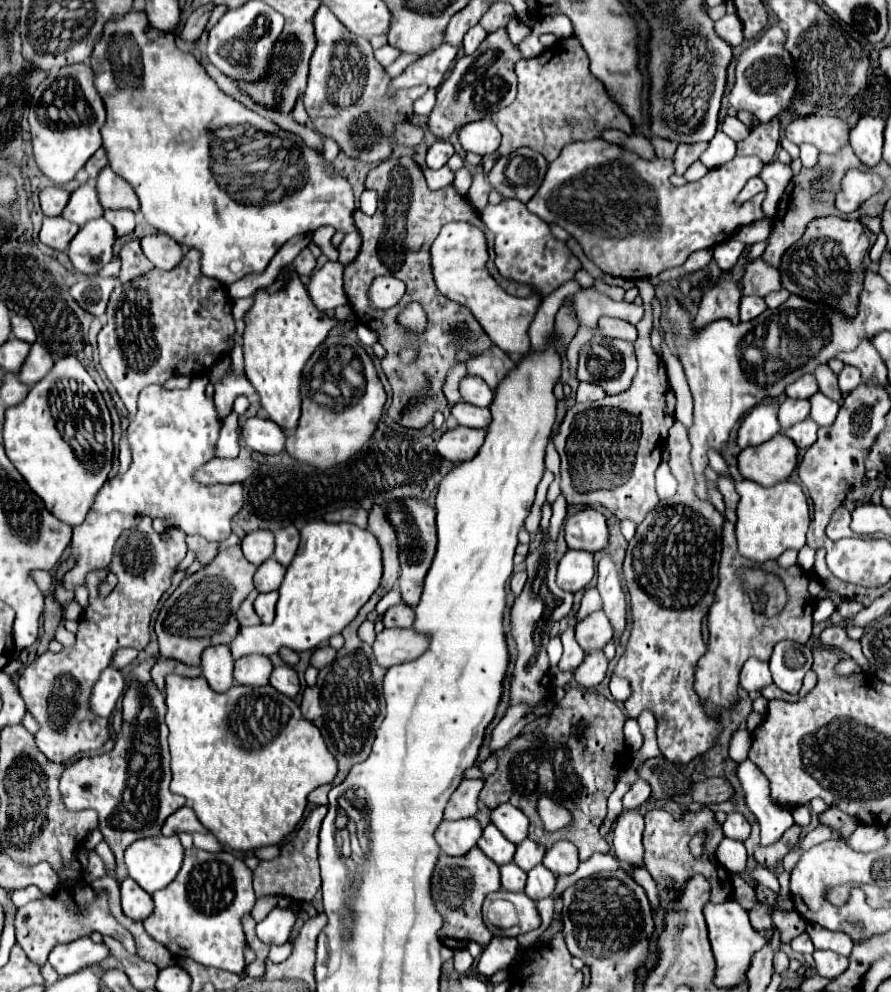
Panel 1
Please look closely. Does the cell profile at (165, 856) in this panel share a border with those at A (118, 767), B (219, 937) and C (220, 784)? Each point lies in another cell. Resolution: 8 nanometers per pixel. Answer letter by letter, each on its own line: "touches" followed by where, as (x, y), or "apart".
A: touches (129, 845)
B: touches (175, 877)
C: apart

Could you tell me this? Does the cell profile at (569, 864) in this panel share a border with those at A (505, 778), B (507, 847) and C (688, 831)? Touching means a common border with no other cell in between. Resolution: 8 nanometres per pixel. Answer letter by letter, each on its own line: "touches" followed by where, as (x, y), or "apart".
A: touches (570, 841)
B: apart
C: apart

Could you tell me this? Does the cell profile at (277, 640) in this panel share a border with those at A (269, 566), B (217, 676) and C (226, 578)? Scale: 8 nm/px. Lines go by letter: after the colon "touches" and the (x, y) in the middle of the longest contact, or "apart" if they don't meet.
A: touches (283, 578)
B: touches (230, 652)
C: touches (234, 636)

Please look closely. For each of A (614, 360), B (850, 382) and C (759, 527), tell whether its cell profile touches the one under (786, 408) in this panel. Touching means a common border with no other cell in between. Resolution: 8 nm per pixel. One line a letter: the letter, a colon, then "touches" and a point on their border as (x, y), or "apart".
A: apart
B: apart
C: apart

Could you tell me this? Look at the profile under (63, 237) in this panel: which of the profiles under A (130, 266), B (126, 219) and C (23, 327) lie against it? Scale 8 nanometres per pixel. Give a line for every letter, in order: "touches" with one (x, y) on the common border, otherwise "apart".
A: apart
B: apart
C: apart

